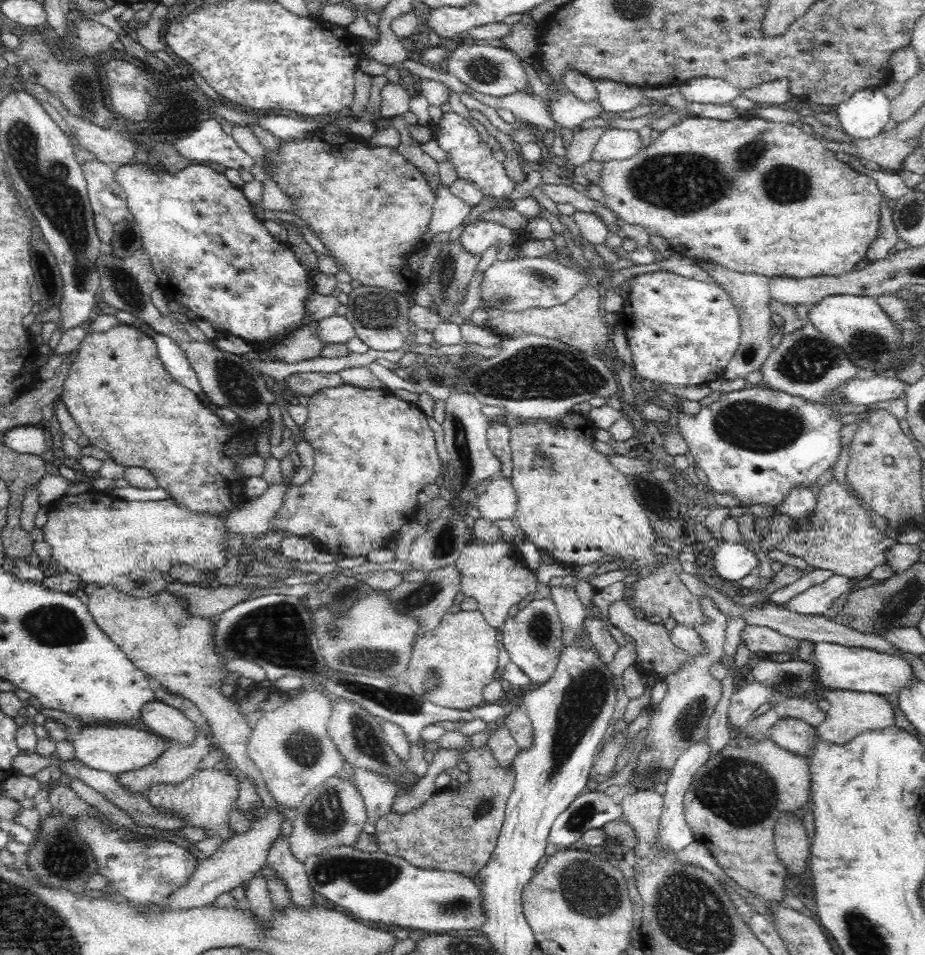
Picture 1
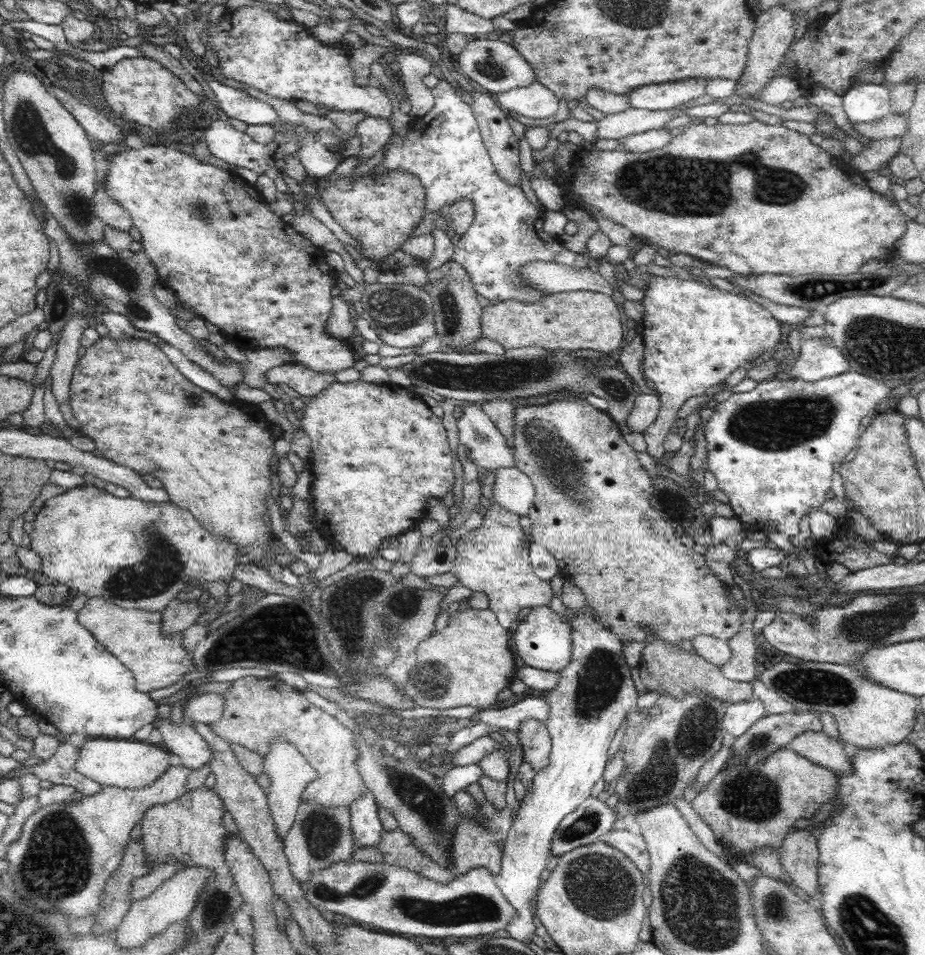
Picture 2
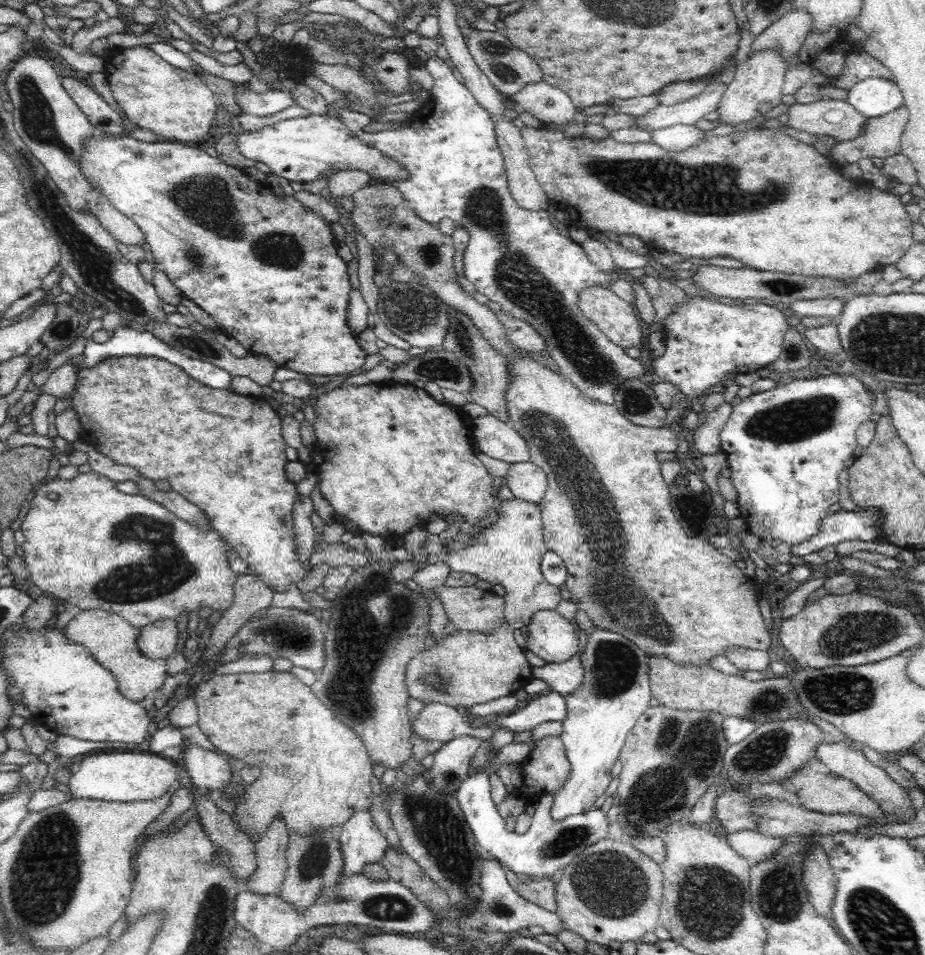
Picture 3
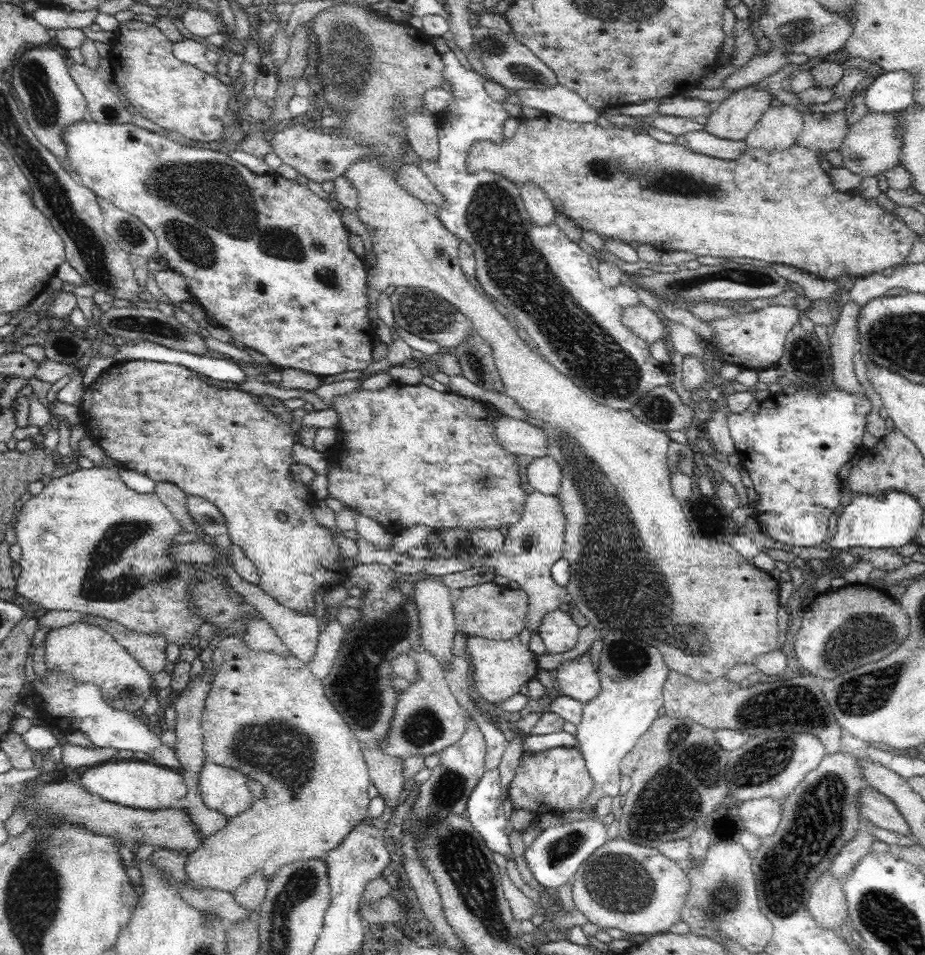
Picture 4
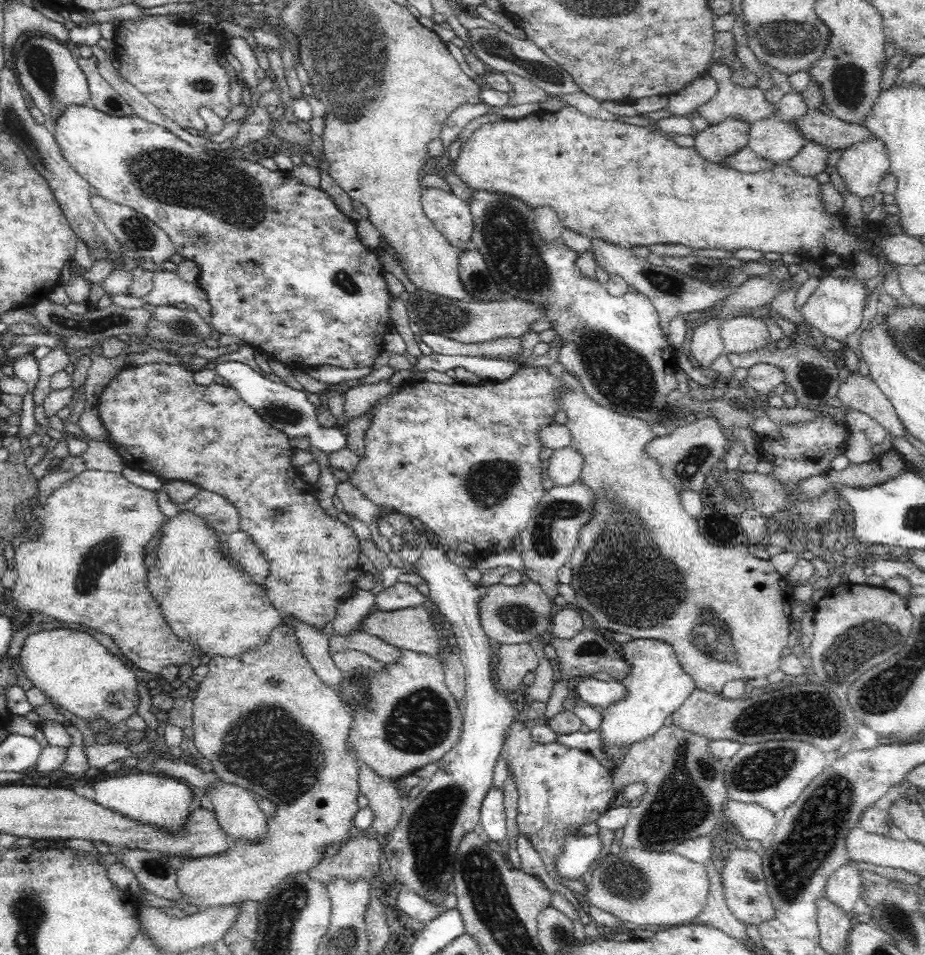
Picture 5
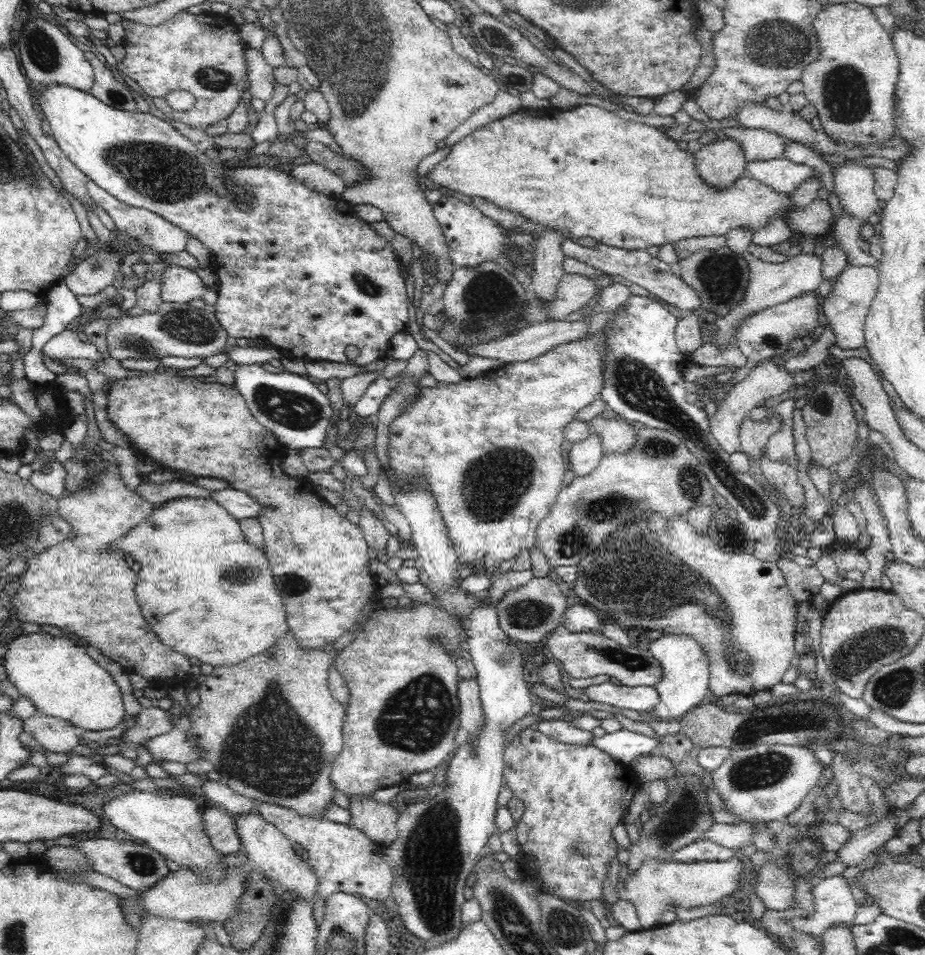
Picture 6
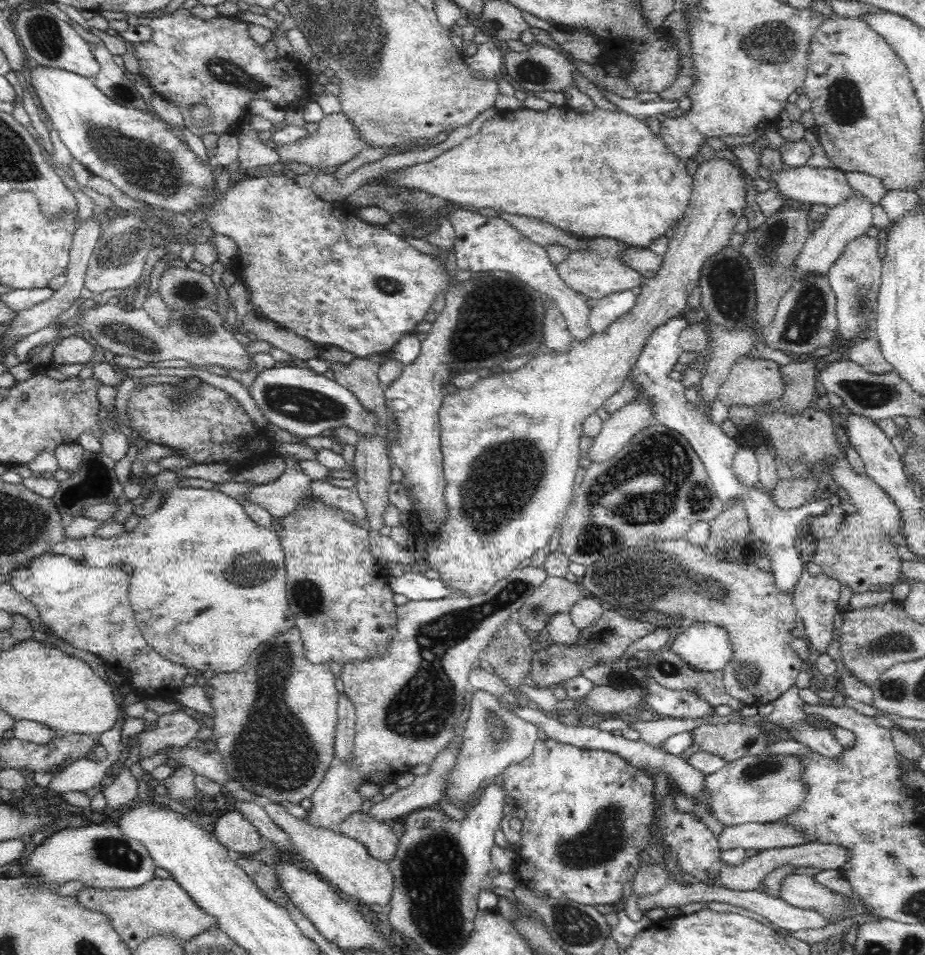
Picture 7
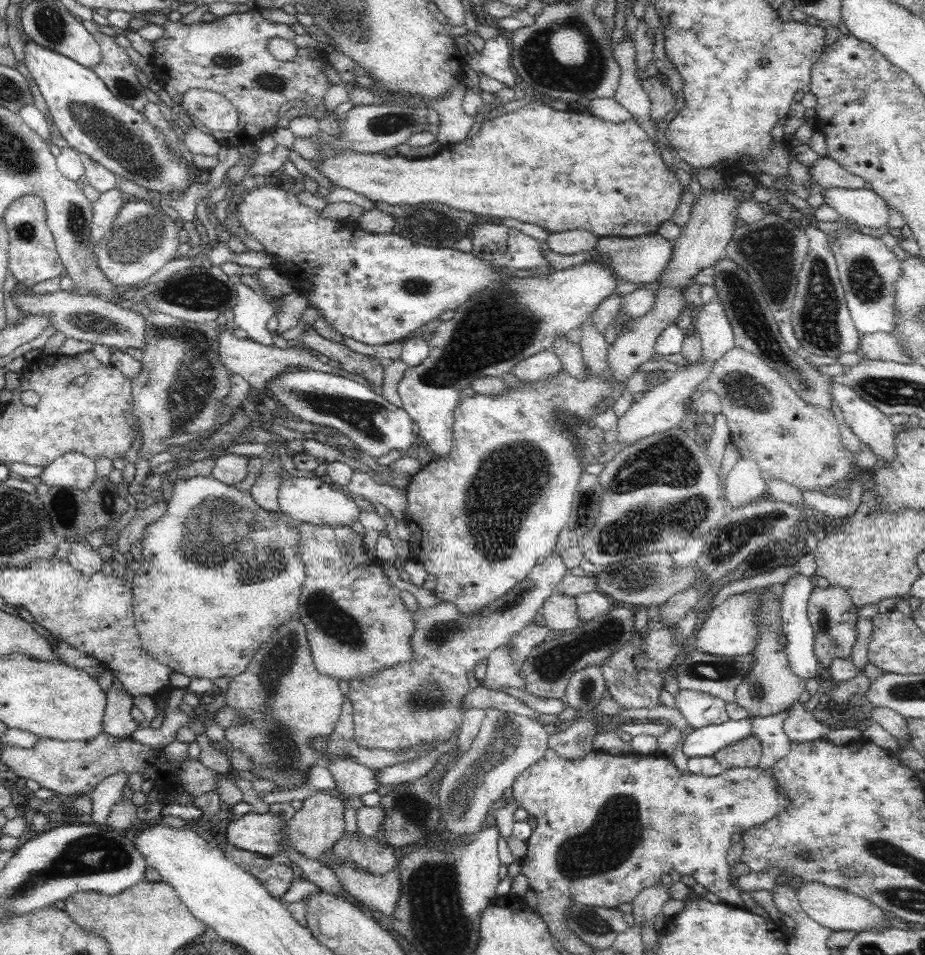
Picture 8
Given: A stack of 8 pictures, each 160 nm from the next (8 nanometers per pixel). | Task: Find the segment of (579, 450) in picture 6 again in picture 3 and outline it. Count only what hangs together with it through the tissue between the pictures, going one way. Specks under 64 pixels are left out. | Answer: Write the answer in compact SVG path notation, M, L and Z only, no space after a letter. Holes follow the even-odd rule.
M530 461L510 465L504 484L512 492L514 499L528 504L538 504L547 487L545 475L536 466L530 464Z

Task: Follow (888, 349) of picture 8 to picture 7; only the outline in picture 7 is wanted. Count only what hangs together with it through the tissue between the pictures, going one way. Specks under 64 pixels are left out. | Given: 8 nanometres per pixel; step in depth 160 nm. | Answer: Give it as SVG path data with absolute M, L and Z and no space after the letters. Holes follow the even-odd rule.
M874 336L862 340L853 346L847 357L850 362L857 364L868 374L890 374L892 367L884 360L879 344Z

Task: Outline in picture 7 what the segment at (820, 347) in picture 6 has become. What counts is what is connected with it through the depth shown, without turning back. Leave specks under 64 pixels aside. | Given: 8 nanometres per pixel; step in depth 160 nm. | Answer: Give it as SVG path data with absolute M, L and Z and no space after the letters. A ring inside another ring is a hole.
M866 234L850 241L827 274L828 282L830 282L835 293L834 297L836 297L835 313L838 326L833 338L835 338L835 342L838 342L838 345L852 338L860 329L863 329L864 323L872 321L872 312L877 304L881 277L881 259L878 257L877 248L878 241ZM858 294L863 294L863 296L867 294L871 301L871 308L866 310L864 314L859 314L859 310L857 310Z

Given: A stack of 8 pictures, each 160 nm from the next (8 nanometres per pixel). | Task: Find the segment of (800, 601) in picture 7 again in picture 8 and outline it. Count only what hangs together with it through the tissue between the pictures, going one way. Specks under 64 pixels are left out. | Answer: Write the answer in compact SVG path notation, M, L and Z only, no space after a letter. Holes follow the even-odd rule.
M838 585L821 588L812 586L806 603L806 612L814 630L814 655L817 662L828 670L832 658L850 658L852 649L857 642L858 608L852 602L846 589Z

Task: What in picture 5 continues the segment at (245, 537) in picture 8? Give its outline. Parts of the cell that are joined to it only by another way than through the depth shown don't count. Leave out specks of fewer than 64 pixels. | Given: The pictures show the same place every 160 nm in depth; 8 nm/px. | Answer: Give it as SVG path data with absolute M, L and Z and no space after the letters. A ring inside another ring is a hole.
M179 514L167 522L164 522L159 538L154 567L148 572L148 587L152 589L152 595L160 601L164 617L170 624L174 633L184 641L200 648L205 654L212 658L214 656L236 656L244 649L260 648L266 644L268 636L274 628L283 624L281 614L274 608L262 586L256 586L254 576L246 574L239 568L235 560L230 562L223 559L217 552L217 540L222 537L225 542L227 535L216 532L207 524L195 516L195 514ZM236 563L238 570L231 566Z

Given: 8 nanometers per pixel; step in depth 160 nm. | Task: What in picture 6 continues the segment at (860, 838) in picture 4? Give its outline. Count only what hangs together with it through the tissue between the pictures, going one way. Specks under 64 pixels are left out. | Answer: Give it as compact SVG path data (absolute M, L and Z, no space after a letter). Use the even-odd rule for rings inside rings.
M841 874L818 880L812 888L816 915L810 920L794 920L795 927L805 933L816 933L822 936L830 925L850 926L859 908L852 895L850 884L851 882Z

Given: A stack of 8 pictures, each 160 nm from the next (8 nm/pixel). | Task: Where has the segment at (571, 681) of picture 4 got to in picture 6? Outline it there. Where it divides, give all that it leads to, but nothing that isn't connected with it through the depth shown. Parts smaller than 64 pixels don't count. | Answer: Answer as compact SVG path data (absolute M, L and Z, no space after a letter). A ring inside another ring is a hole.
M612 682L590 685L584 692L592 702L640 713L654 708L660 700L652 687L627 687L622 684L614 685Z

